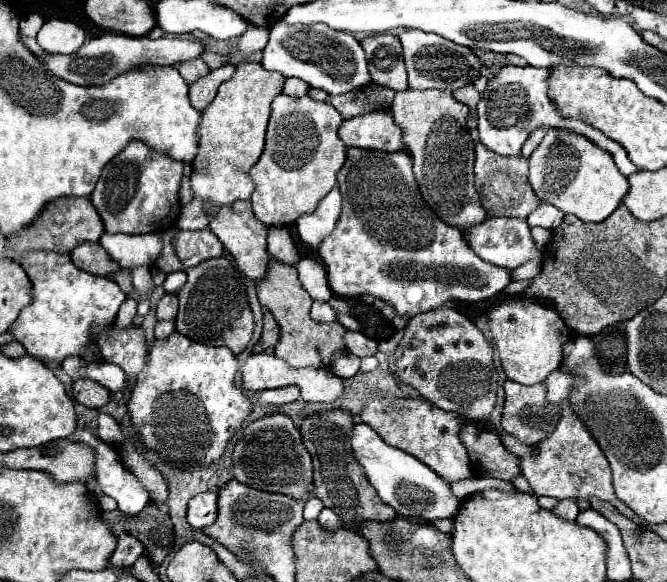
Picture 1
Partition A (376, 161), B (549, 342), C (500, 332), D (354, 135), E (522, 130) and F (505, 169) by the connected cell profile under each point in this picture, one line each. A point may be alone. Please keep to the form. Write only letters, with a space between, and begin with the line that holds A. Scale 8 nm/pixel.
A
B C
D
E
F

